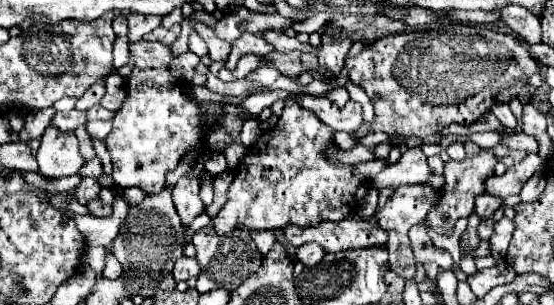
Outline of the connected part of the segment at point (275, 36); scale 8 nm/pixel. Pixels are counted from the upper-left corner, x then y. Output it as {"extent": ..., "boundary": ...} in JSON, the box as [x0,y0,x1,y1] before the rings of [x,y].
{"extent":[263,31,317,53],"boundary":[[[265,31],[263,37],[267,37],[271,41],[271,45],[275,47],[275,51],[279,51],[279,53],[291,53],[293,49],[299,49],[299,51],[317,51],[309,43],[301,43],[299,39],[289,37],[283,31]]]}

